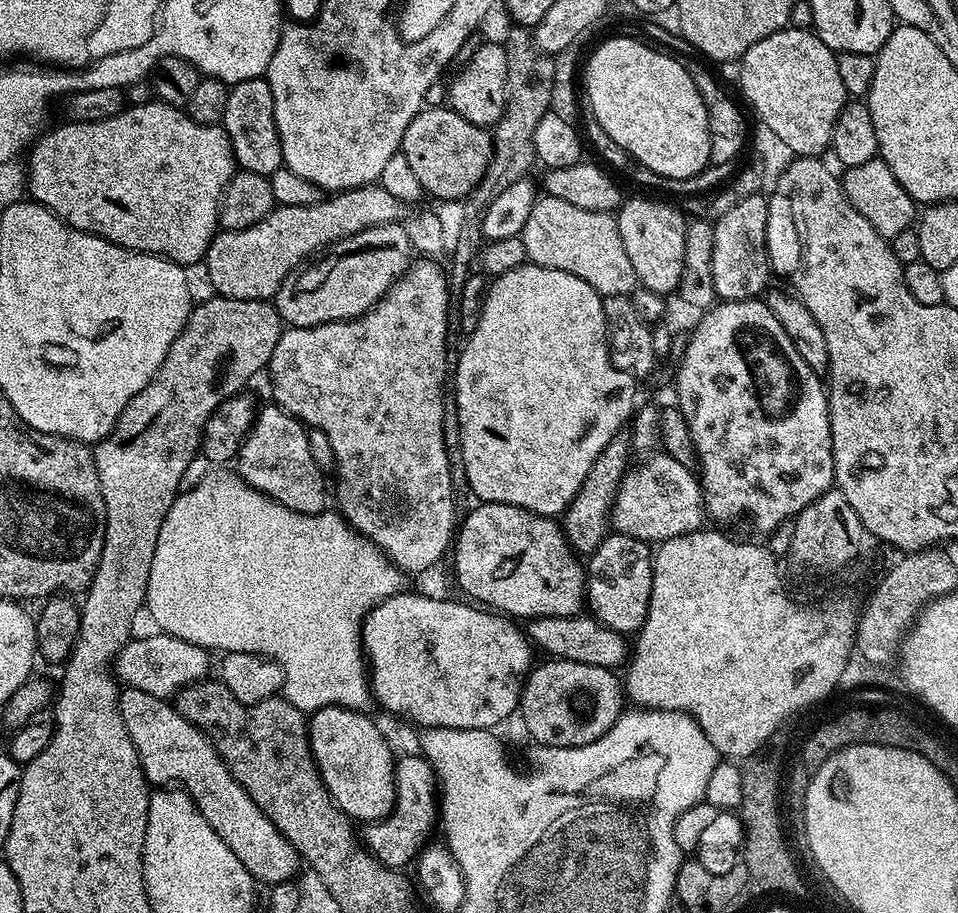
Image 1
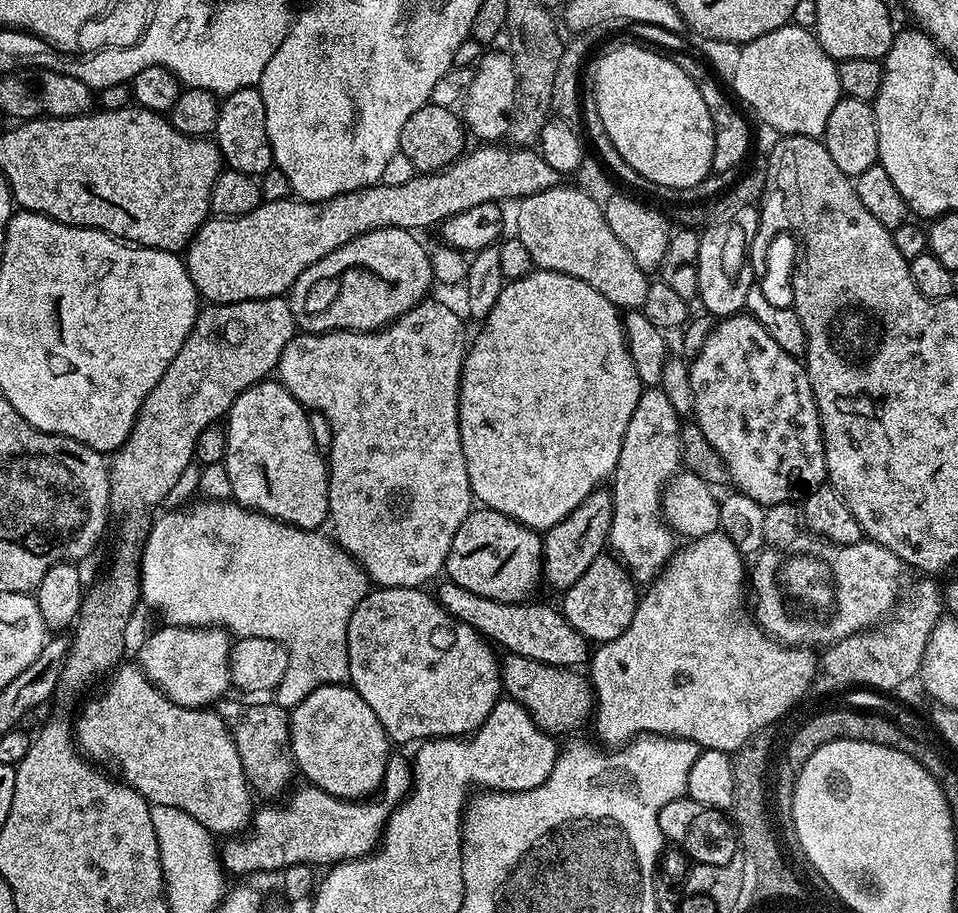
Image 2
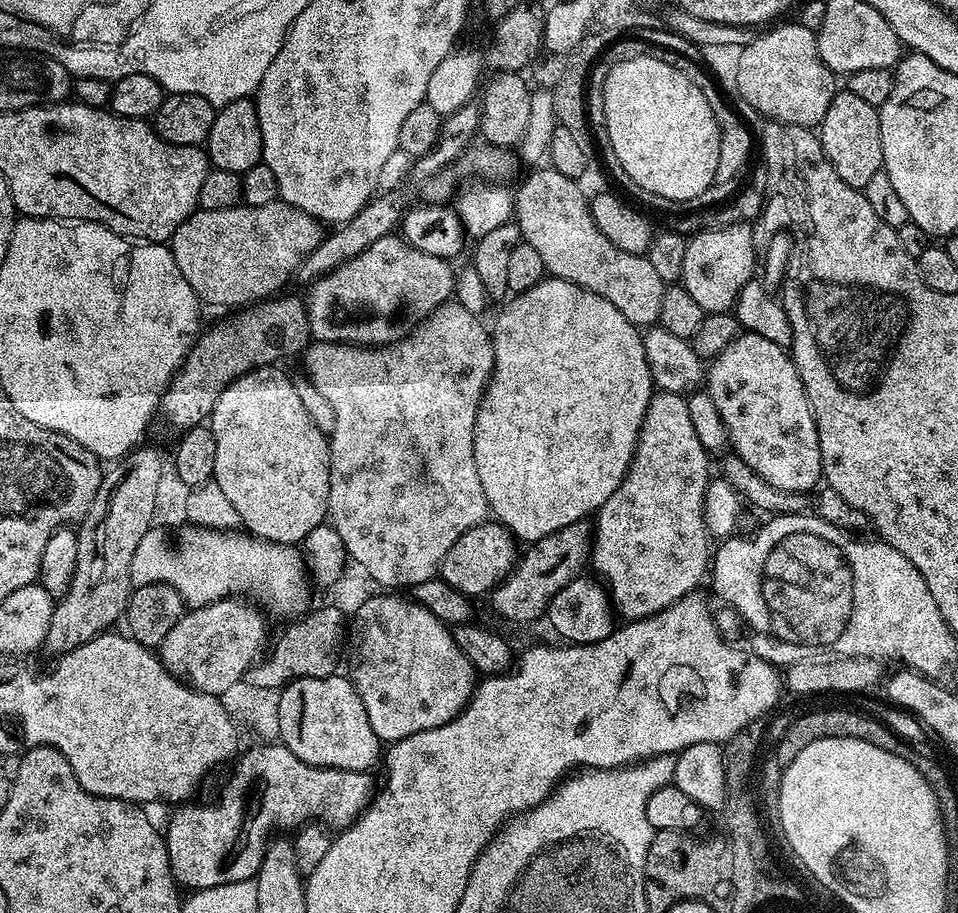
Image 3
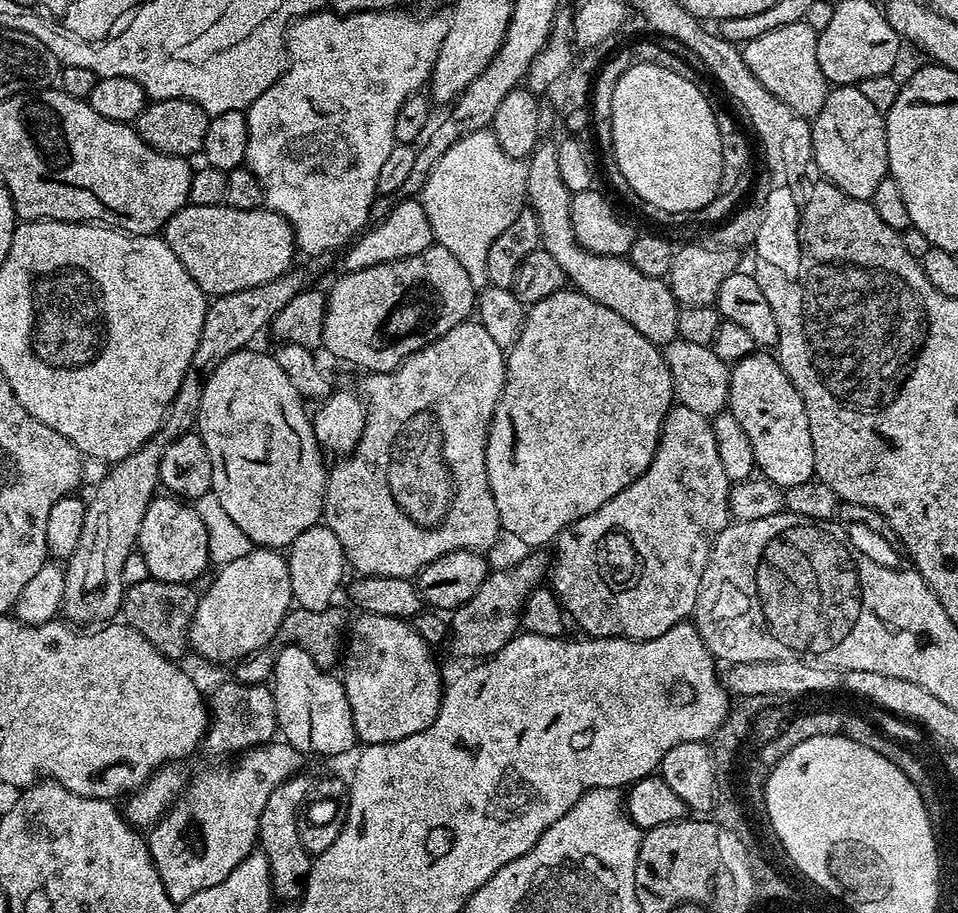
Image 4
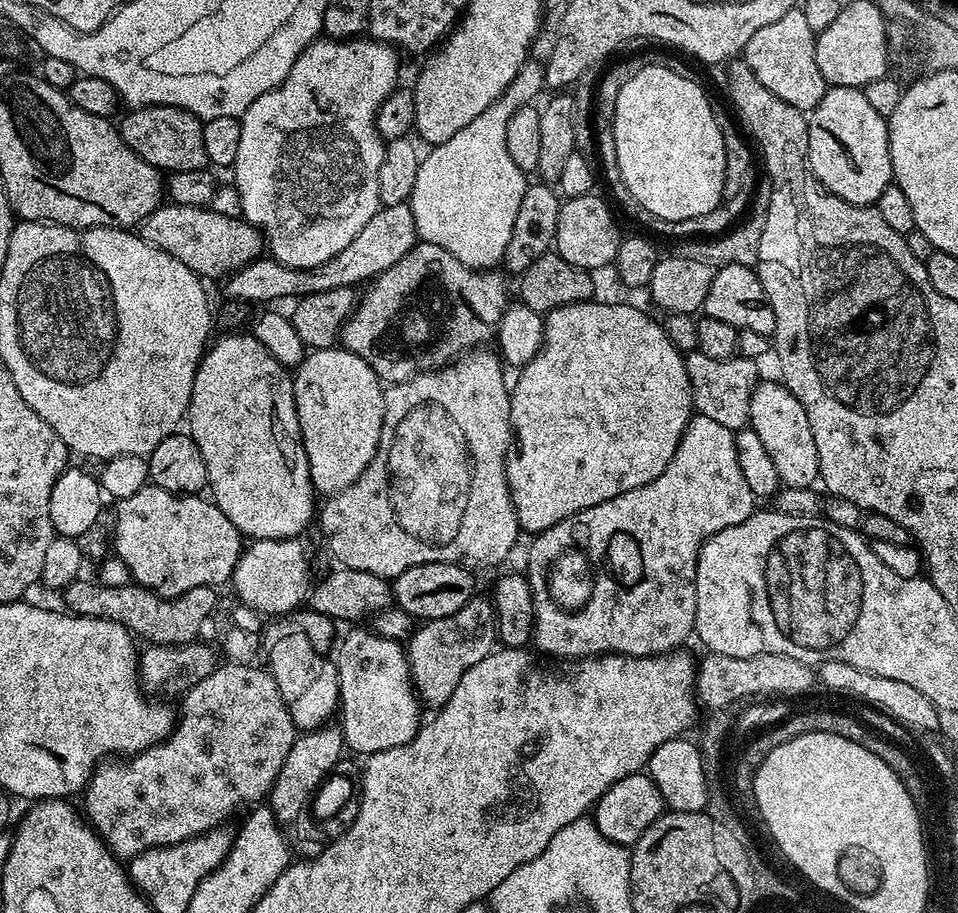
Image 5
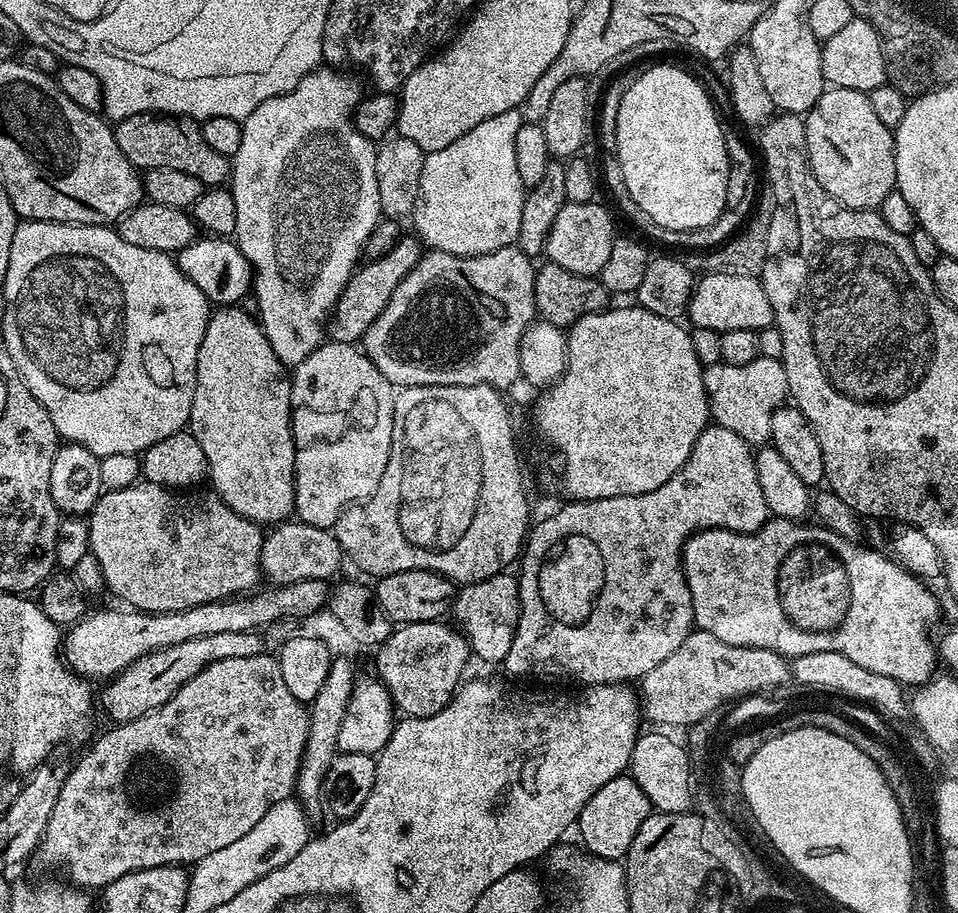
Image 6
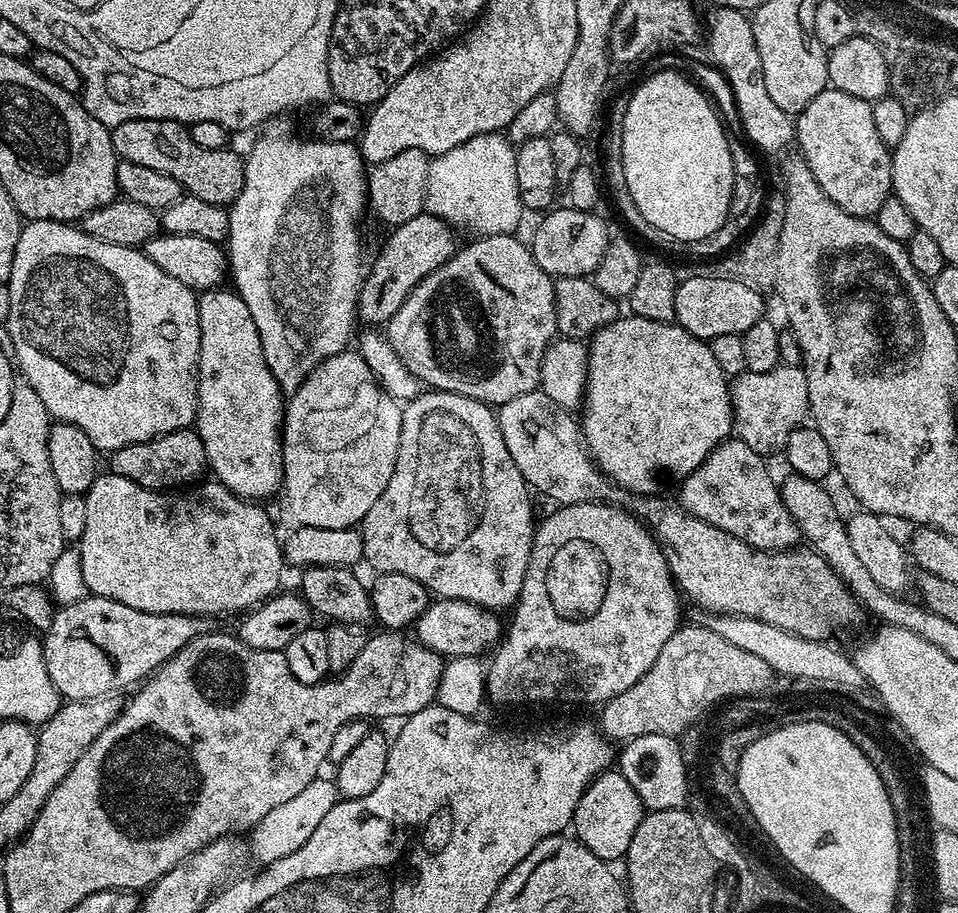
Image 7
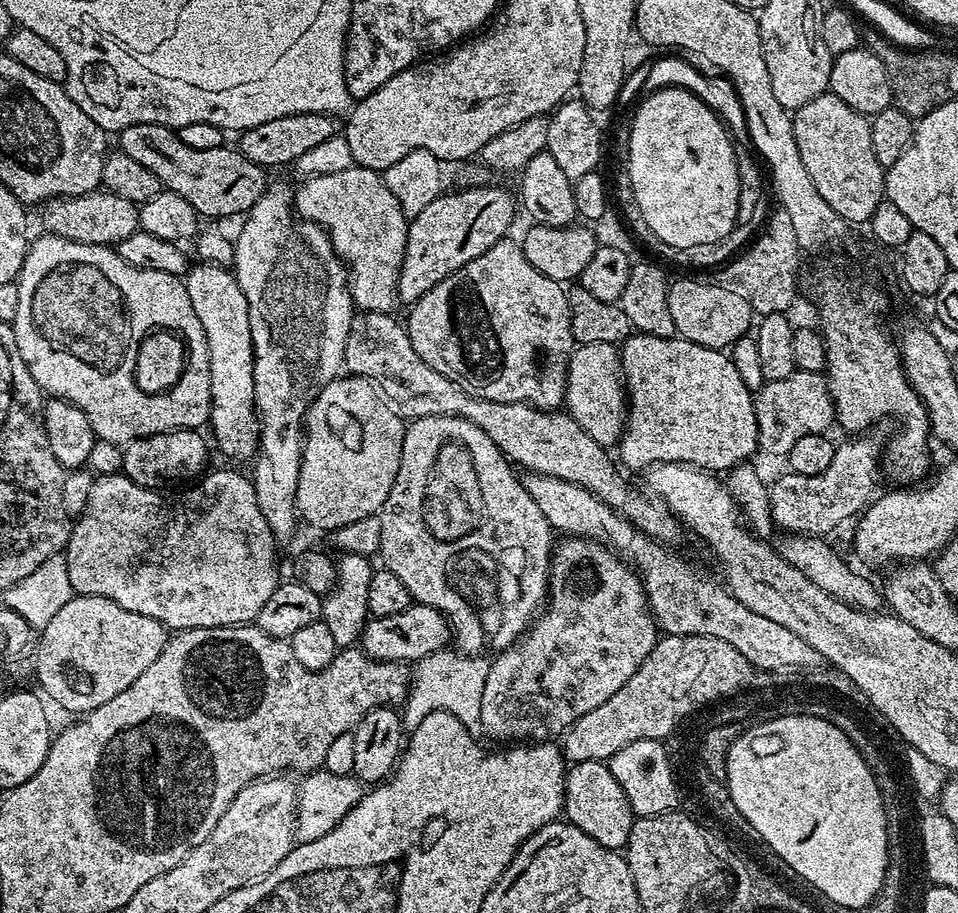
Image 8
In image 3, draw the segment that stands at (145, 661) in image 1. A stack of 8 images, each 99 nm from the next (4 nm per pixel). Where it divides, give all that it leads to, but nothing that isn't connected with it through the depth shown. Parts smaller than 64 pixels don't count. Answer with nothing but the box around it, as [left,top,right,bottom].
[158,598,268,697]

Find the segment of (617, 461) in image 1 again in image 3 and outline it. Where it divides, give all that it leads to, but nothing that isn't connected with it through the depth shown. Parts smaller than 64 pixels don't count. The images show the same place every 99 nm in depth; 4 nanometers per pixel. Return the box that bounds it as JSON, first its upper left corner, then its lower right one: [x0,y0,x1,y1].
[490,519,593,624]

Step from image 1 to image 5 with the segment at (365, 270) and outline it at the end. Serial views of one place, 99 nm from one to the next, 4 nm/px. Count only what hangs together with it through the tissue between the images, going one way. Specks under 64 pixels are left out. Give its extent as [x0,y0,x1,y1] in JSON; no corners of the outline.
[342,242,510,384]

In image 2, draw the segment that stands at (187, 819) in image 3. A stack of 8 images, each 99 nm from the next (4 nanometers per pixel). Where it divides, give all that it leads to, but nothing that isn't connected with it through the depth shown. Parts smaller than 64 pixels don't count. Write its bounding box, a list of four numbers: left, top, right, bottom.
[218,755,412,876]

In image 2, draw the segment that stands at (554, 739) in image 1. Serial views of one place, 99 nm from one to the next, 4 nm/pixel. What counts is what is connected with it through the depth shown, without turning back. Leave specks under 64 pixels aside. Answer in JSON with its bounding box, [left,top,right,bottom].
[500,654,594,734]

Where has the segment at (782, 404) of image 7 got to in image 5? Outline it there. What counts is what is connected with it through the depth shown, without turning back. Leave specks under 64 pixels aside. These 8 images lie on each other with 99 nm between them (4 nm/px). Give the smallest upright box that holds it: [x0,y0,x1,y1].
[684,350,758,430]

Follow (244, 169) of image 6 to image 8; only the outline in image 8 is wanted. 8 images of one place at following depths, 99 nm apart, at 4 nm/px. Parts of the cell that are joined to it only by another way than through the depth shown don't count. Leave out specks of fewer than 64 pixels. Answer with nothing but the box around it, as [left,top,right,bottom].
[234,184,354,546]

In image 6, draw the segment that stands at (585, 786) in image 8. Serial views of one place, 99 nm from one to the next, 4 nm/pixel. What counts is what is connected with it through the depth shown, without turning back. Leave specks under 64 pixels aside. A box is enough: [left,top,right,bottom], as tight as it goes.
[578,774,653,861]

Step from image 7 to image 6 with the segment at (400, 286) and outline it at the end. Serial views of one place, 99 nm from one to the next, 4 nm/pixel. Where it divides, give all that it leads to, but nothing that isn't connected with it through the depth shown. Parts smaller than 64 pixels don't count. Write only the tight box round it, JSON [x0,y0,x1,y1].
[327,234,421,344]

